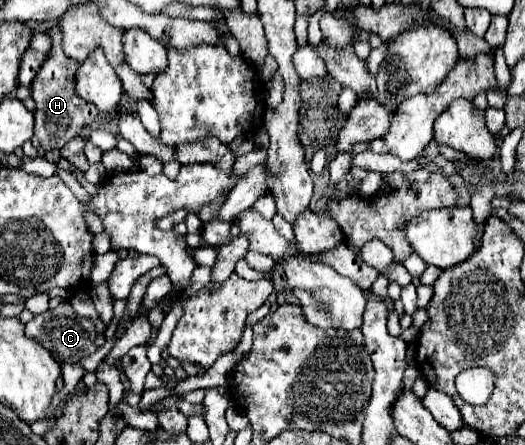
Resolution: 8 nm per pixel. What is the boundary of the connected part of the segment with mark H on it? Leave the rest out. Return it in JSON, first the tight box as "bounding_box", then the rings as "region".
{"bounding_box":[32,25,98,151],"region":[[[54,25],[46,33],[52,39],[52,47],[46,55],[46,61],[42,63],[42,67],[38,69],[38,73],[32,81],[32,97],[36,101],[34,137],[38,137],[44,151],[62,149],[72,137],[80,135],[82,129],[88,127],[94,121],[94,117],[98,115],[96,107],[92,103],[88,103],[86,99],[80,99],[80,95],[76,93],[76,71],[78,71],[80,63],[62,51],[60,27]]]}

